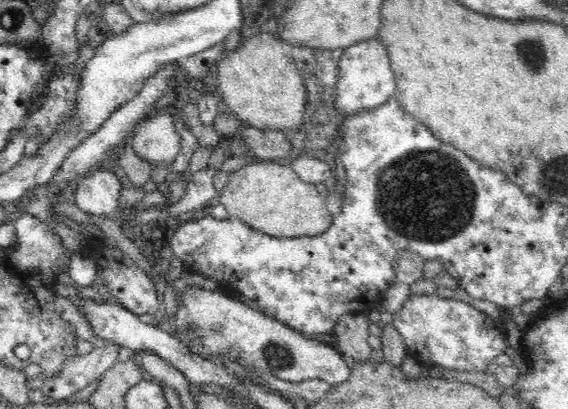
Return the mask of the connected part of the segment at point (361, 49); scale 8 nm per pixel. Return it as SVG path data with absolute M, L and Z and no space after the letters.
M377 38L359 41L344 49L339 60L337 91L334 105L341 118L368 111L386 103L396 92L396 77L392 72L388 50Z

